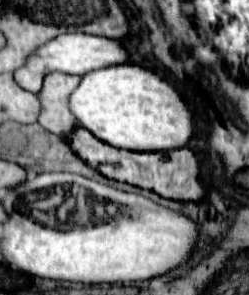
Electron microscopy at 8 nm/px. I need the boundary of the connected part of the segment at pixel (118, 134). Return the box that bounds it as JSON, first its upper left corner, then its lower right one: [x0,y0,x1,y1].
[69,64,195,152]

